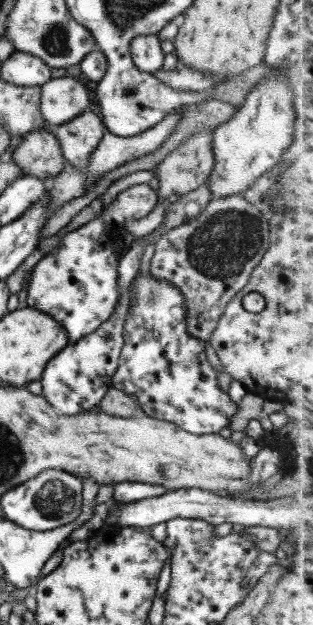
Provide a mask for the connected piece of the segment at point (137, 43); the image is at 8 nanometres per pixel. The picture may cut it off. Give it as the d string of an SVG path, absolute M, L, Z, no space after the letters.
M156 34L133 37L129 41L129 53L133 65L143 73L155 73L161 68L164 53Z

